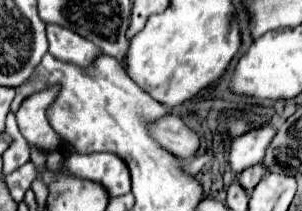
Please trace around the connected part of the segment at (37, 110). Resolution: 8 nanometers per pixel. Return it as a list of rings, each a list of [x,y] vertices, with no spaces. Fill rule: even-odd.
[[[59,84],[49,86],[29,98],[25,98],[21,108],[17,110],[17,124],[19,124],[19,130],[25,136],[25,140],[31,146],[37,146],[39,150],[43,150],[47,154],[61,150],[61,136],[57,136],[57,132],[53,132],[53,128],[47,120],[49,104],[53,104],[59,90],[61,90]]]

